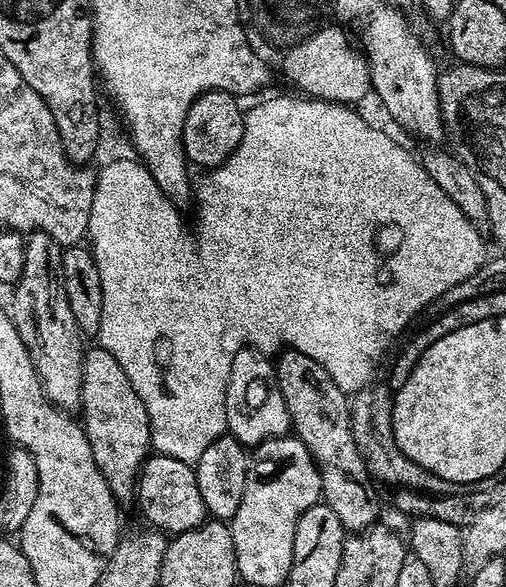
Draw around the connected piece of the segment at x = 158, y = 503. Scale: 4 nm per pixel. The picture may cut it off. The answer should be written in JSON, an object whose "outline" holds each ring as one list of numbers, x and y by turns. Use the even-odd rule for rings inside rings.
{"outline":[[155,453,144,463,137,484,138,503,152,528,172,536,199,527,208,518,205,501,201,501,201,489,197,489,194,466,168,455]]}

